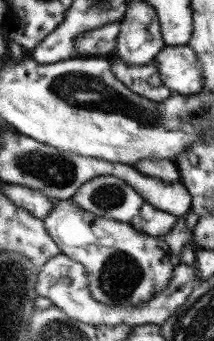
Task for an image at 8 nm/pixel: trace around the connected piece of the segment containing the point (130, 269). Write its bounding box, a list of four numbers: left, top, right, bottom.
[42,198,192,306]

